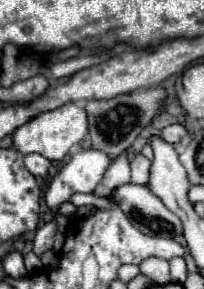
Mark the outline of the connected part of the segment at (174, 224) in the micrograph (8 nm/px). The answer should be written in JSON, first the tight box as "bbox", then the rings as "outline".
{"bbox":[111,185,183,237],"outline":[[[119,185],[113,189],[111,199],[115,199],[121,211],[131,219],[133,227],[145,235],[179,237],[183,233],[181,219],[141,185]]]}

